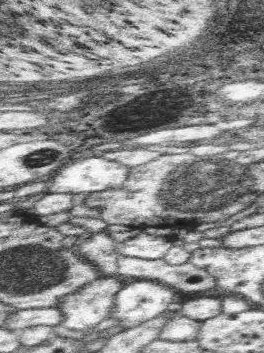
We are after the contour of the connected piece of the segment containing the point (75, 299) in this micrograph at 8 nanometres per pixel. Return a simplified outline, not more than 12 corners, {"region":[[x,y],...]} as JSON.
{"region":[[114,278],[90,282],[56,304],[61,325],[92,331],[110,316],[123,286]]}

